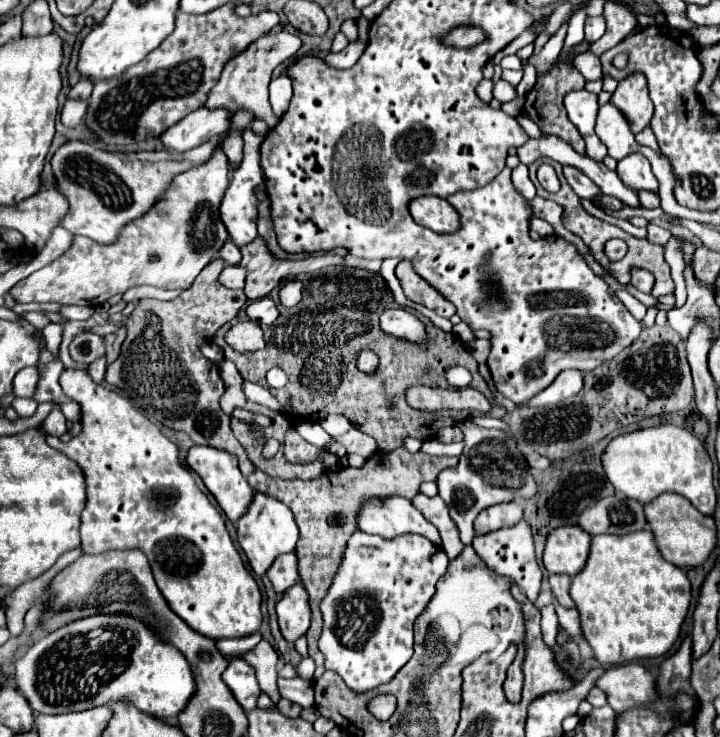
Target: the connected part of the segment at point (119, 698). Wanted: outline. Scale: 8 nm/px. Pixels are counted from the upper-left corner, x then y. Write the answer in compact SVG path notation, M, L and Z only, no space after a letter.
M105 614L77 620L37 640L27 654L15 662L15 686L39 714L67 714L105 706L109 702L125 702L157 718L177 716L187 704L189 694L195 692L191 668L177 648L155 638L155 634L137 620Z

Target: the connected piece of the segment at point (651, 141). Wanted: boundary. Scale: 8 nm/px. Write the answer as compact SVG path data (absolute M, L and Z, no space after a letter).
M645 128L643 132L639 132L635 138L637 138L637 142L639 142L639 144L649 146L649 148L653 148L655 152L659 152L659 146L657 146L657 140L655 140L655 134L653 134L649 128Z

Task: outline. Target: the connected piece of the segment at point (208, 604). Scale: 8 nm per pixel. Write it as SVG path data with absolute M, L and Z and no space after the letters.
M63 370L59 384L63 392L81 402L83 428L81 434L69 442L47 436L47 442L73 458L85 476L87 502L81 512L81 550L83 554L97 556L107 550L139 550L147 556L155 582L177 612L193 630L209 638L239 638L259 630L261 626L261 592L253 576L247 572L233 540L225 528L225 520L209 498L197 488L195 474L179 464L179 452L161 430L113 390L91 382L83 370Z

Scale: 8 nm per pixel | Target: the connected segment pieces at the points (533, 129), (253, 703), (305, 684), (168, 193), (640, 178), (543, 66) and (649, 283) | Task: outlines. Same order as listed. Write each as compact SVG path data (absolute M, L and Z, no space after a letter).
M521 112L521 114L517 116L517 122L519 122L519 126L521 126L521 128L523 128L523 130L525 130L525 132L531 136L531 138L541 136L539 126L537 126L537 124L535 124L535 122L533 122L533 120L527 116L527 114L523 114L523 112Z
M243 658L231 660L231 664L223 672L223 682L231 688L235 700L243 706L243 710L257 708L257 698L261 694L261 688L257 684L255 670Z
M279 678L277 682L281 698L287 698L293 704L299 704L303 708L311 708L315 706L314 690L309 680L303 678L293 678L293 680L285 680Z
M217 146L207 162L177 174L153 208L129 222L115 242L95 244L89 238L75 236L63 256L17 282L9 294L21 304L57 302L97 306L105 304L113 294L141 284L167 290L189 288L229 238L219 216L219 204L227 186L229 160L223 148Z
M633 154L617 162L617 174L627 188L633 188L637 192L639 190L659 192L659 182L651 170L651 164L641 154Z
M567 20L548 40L539 54L529 57L529 63L535 66L538 74L546 74L558 58L564 45L564 40L568 29L568 22L569 20Z
M633 270L633 274L631 274L631 284L633 284L637 290L641 290L641 292L651 294L653 284L655 284L655 278L653 278L653 274L647 272L647 270Z

